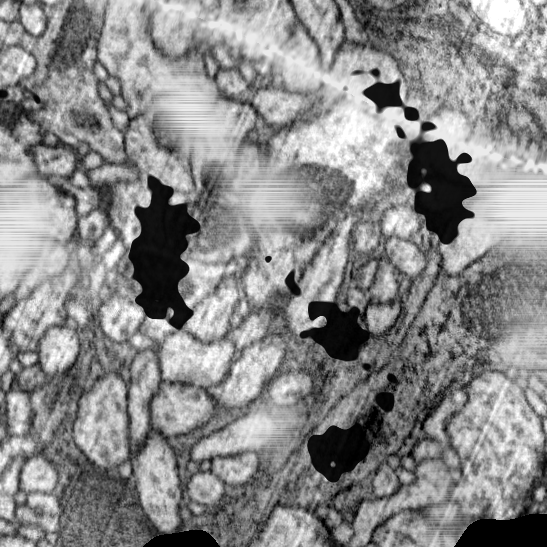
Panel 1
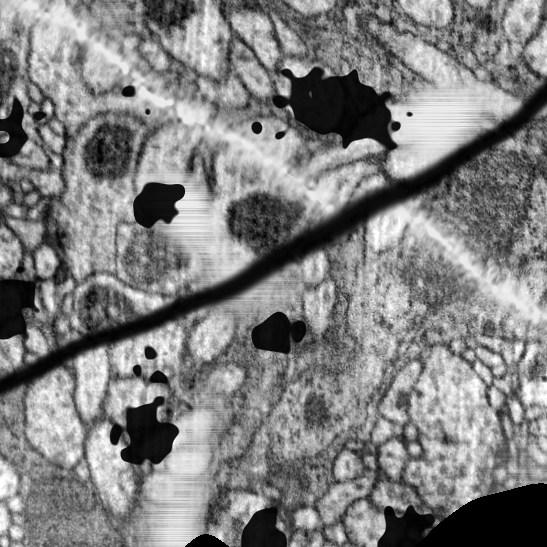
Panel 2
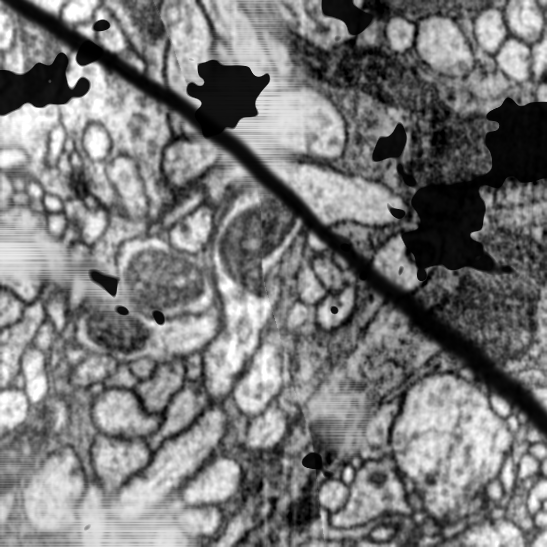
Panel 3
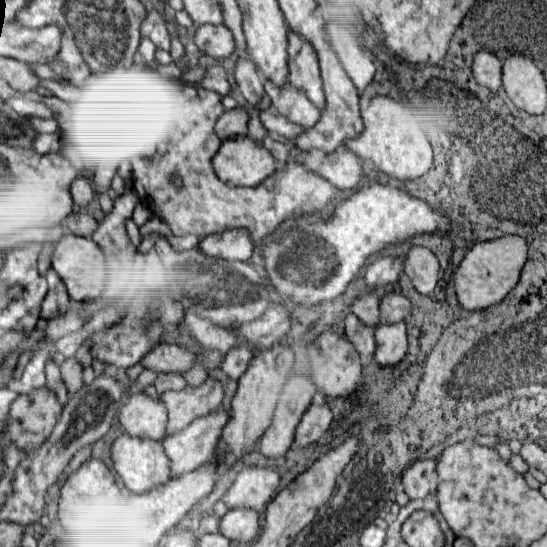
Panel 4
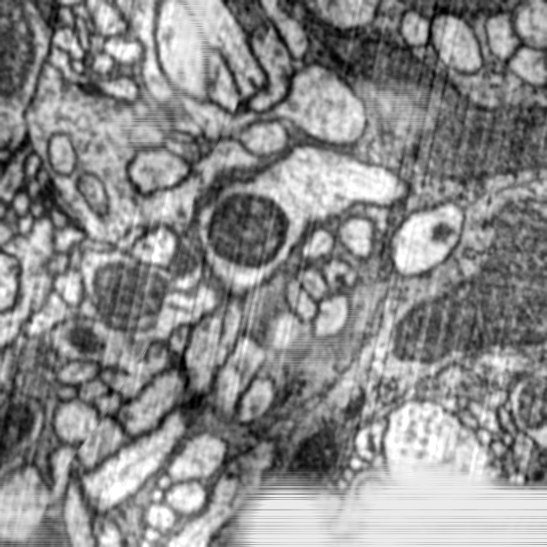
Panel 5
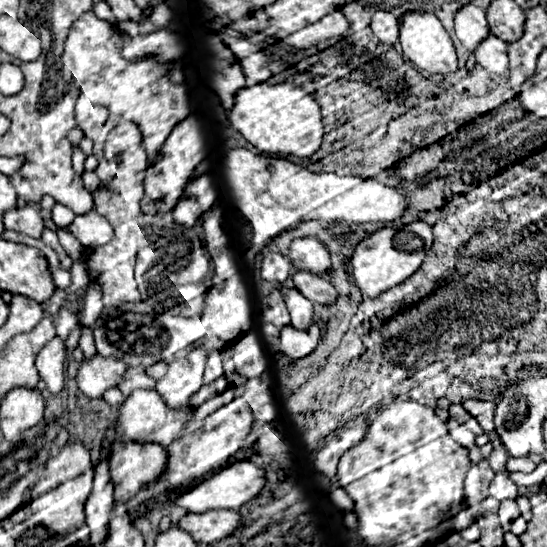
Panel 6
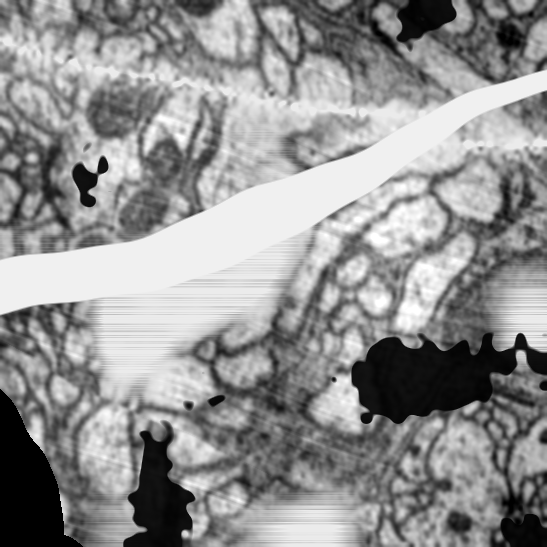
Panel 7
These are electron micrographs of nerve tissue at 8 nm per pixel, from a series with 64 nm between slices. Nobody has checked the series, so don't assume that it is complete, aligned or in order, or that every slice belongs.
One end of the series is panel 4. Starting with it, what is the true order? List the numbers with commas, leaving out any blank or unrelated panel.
4, 5, 3, 6, 1, 2, 7

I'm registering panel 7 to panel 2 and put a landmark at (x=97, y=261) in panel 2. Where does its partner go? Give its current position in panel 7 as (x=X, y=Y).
(x=97, y=211)

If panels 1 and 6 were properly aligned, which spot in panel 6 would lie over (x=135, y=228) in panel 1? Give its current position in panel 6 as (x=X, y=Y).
(x=107, y=285)

